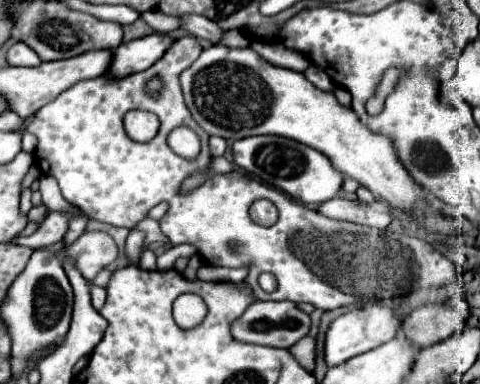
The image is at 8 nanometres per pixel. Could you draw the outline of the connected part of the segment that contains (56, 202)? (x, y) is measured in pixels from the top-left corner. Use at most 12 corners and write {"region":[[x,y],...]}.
{"region":[[39,179],[42,202],[50,211],[69,211],[57,181]]}

